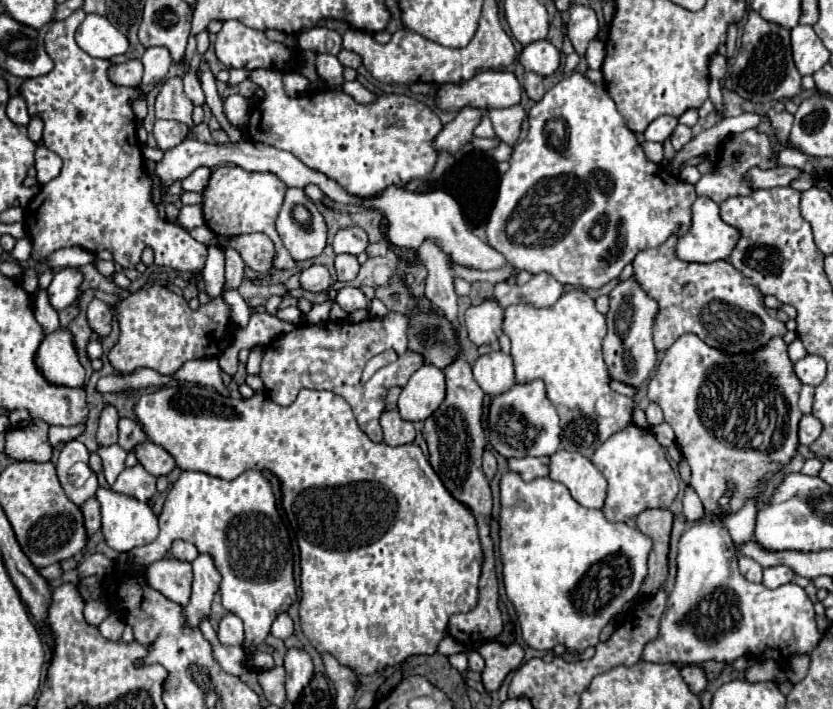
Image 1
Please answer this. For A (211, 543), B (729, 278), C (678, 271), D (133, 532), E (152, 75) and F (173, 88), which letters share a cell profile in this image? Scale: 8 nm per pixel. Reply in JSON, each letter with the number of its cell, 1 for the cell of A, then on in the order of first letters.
{"A":1,"B":2,"C":2,"D":3,"E":4,"F":5}

